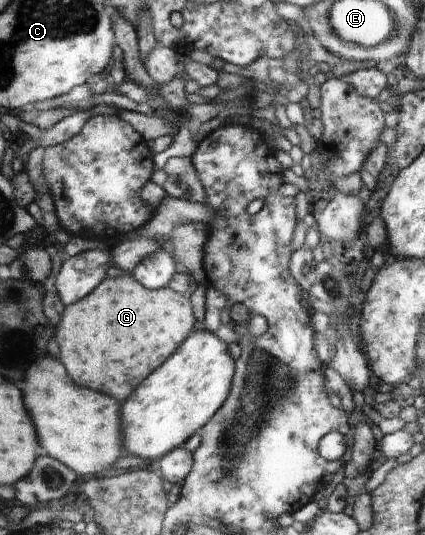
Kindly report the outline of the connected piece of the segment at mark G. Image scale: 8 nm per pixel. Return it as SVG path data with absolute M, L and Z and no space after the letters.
M131 274L115 278L107 276L100 286L91 291L95 291L95 295L87 295L87 299L82 298L79 303L65 306L54 336L61 347L61 359L67 363L67 371L71 371L71 379L75 379L75 383L81 387L91 387L125 401L135 391L135 387L161 363L165 363L193 331L195 317L187 297L171 289L149 291L141 285Z

